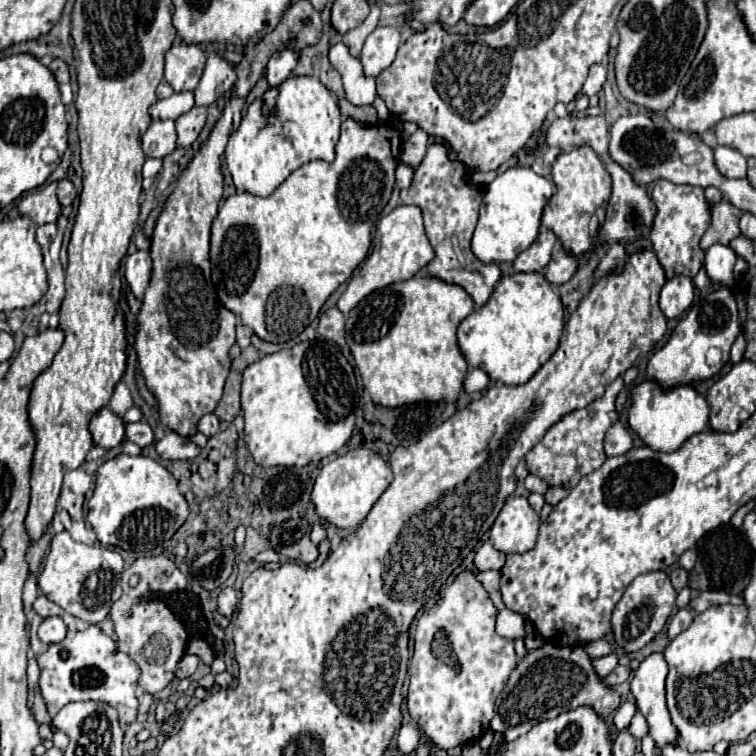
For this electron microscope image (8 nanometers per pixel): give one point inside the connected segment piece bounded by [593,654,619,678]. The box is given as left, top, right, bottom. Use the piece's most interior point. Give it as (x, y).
(606, 665)

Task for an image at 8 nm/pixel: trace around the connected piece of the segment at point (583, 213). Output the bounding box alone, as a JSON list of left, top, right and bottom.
[543,144,611,254]

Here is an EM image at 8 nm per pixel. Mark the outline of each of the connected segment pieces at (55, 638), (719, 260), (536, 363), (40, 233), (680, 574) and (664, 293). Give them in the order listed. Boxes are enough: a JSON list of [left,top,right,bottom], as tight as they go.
[[39,616,67,644],[705,244,737,286],[457,274,563,384],[37,224,55,248],[671,566,689,592],[659,278,695,318]]

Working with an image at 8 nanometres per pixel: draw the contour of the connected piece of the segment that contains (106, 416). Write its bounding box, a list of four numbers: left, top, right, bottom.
[89,408,125,450]

